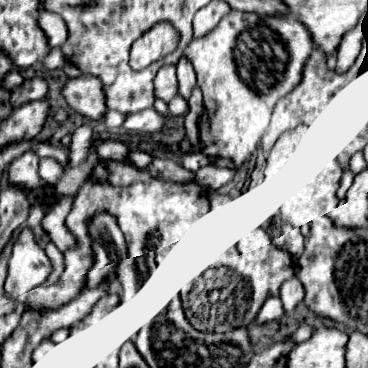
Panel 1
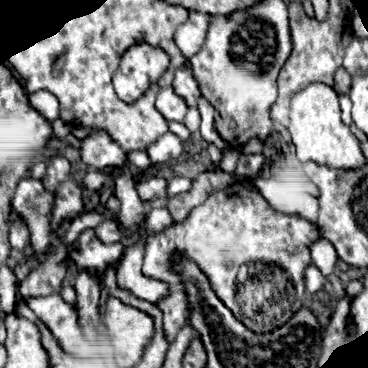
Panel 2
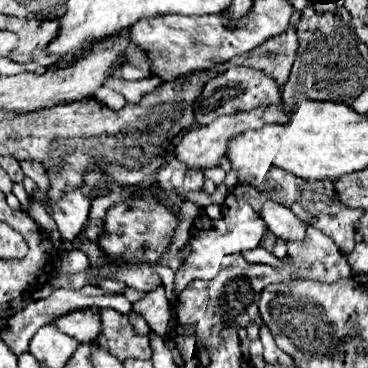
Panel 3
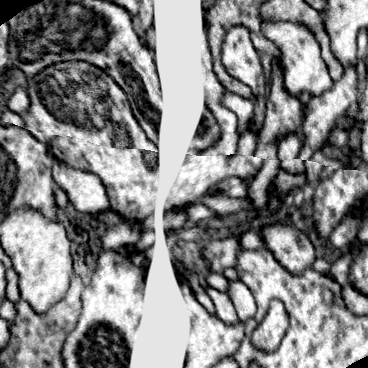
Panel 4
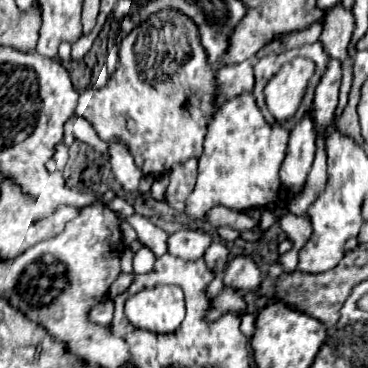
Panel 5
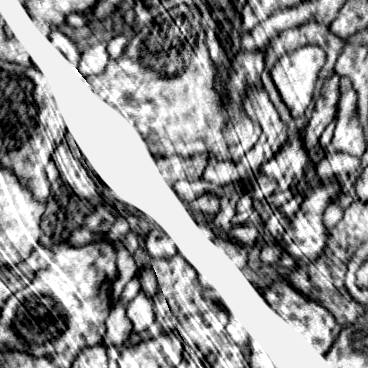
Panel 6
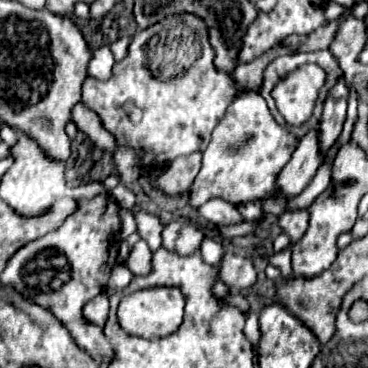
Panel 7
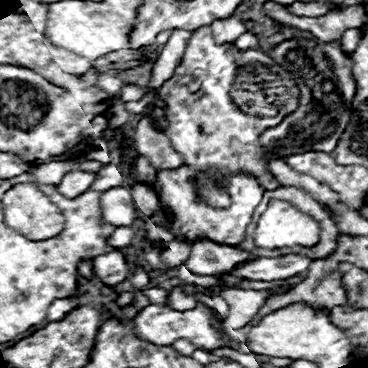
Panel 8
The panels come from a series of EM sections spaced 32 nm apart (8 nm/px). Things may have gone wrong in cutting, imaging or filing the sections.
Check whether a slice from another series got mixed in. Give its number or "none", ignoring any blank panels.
3

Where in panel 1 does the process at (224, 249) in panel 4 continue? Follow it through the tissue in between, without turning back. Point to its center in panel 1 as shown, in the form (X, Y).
(146, 120)

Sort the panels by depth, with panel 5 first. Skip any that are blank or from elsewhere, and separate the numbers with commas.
5, 7, 8, 6, 2, 1, 4

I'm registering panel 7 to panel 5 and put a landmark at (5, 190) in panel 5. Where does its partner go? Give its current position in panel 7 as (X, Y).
(22, 156)

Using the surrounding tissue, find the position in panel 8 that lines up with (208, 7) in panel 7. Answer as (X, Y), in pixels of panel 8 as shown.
(315, 105)

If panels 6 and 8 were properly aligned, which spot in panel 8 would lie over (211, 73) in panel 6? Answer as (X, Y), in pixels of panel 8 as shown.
(244, 141)

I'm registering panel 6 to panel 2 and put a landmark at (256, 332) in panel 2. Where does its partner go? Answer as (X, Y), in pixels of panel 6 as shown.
(194, 9)

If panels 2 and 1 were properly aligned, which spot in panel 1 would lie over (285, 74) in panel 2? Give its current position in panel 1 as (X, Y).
(282, 104)

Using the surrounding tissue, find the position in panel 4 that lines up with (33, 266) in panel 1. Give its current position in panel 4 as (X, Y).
(236, 62)

